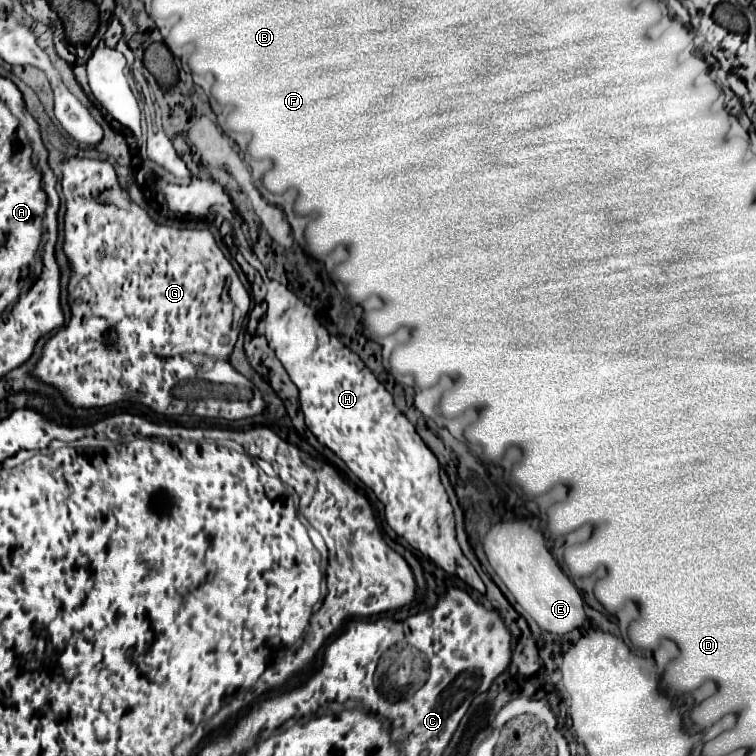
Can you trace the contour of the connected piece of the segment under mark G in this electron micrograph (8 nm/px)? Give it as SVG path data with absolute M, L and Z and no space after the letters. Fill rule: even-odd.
M67 160L63 164L63 178L61 178L61 186L63 186L63 196L67 200L67 212L65 212L65 244L63 250L67 254L67 258L73 264L73 276L69 280L69 296L71 296L71 306L73 306L73 314L71 320L65 328L61 328L53 338L49 338L49 342L43 348L43 356L37 362L33 374L47 382L53 384L55 388L61 390L61 394L67 398L67 402L71 402L73 406L81 406L81 408L93 408L93 406L107 406L107 404L115 404L121 400L123 392L139 392L143 390L143 402L147 406L151 406L155 412L173 416L173 414L193 414L193 416L205 416L205 418L227 418L227 420L239 420L239 418L249 418L255 416L259 412L263 412L265 402L261 398L261 392L251 386L251 382L237 372L231 362L229 362L229 354L231 348L237 340L235 334L239 334L243 318L249 310L249 294L247 290L241 286L241 290L233 296L233 294L225 294L223 304L221 304L221 292L225 292L225 288L229 288L229 280L227 276L237 276L237 272L233 270L231 262L223 256L223 252L217 248L215 238L209 230L189 230L189 228L171 228L165 224L155 224L147 212L143 208L139 208L137 204L131 202L129 194L119 186L117 182L117 174L113 170L113 166L105 160ZM233 308L239 308L239 318L233 324Z

